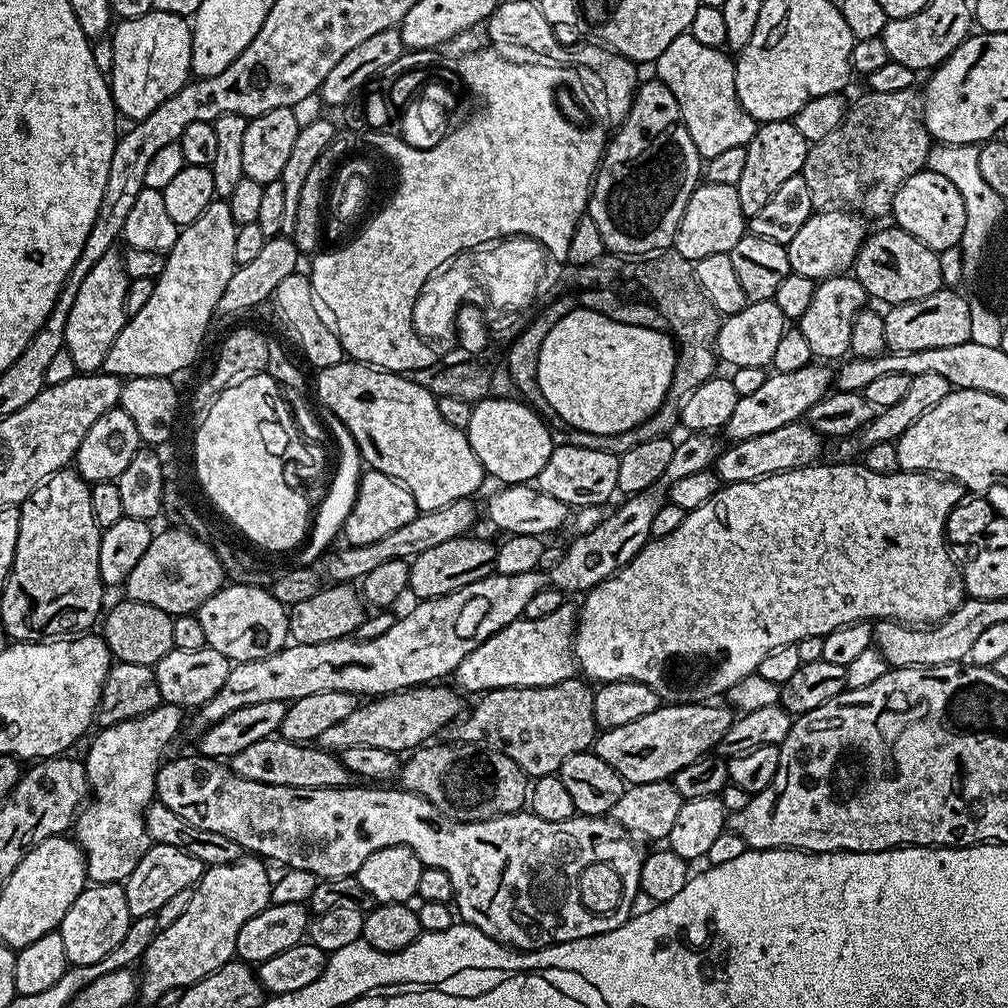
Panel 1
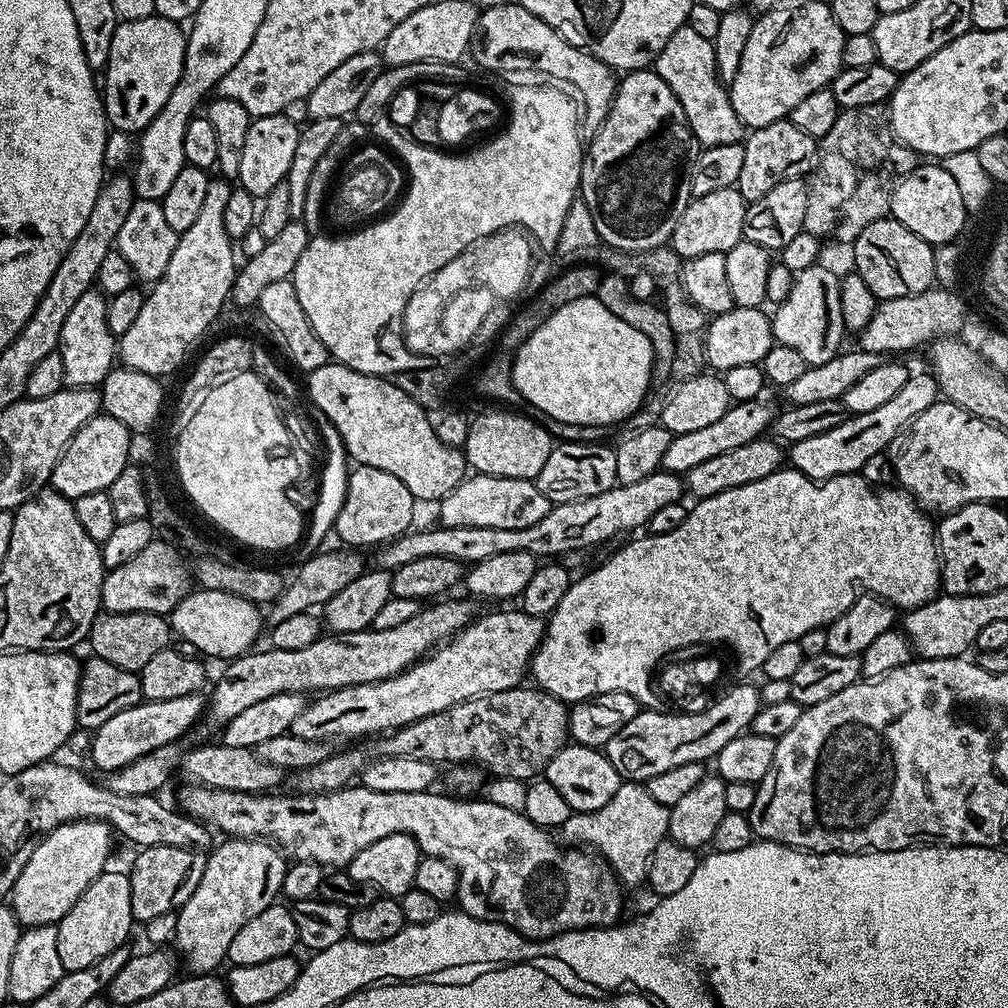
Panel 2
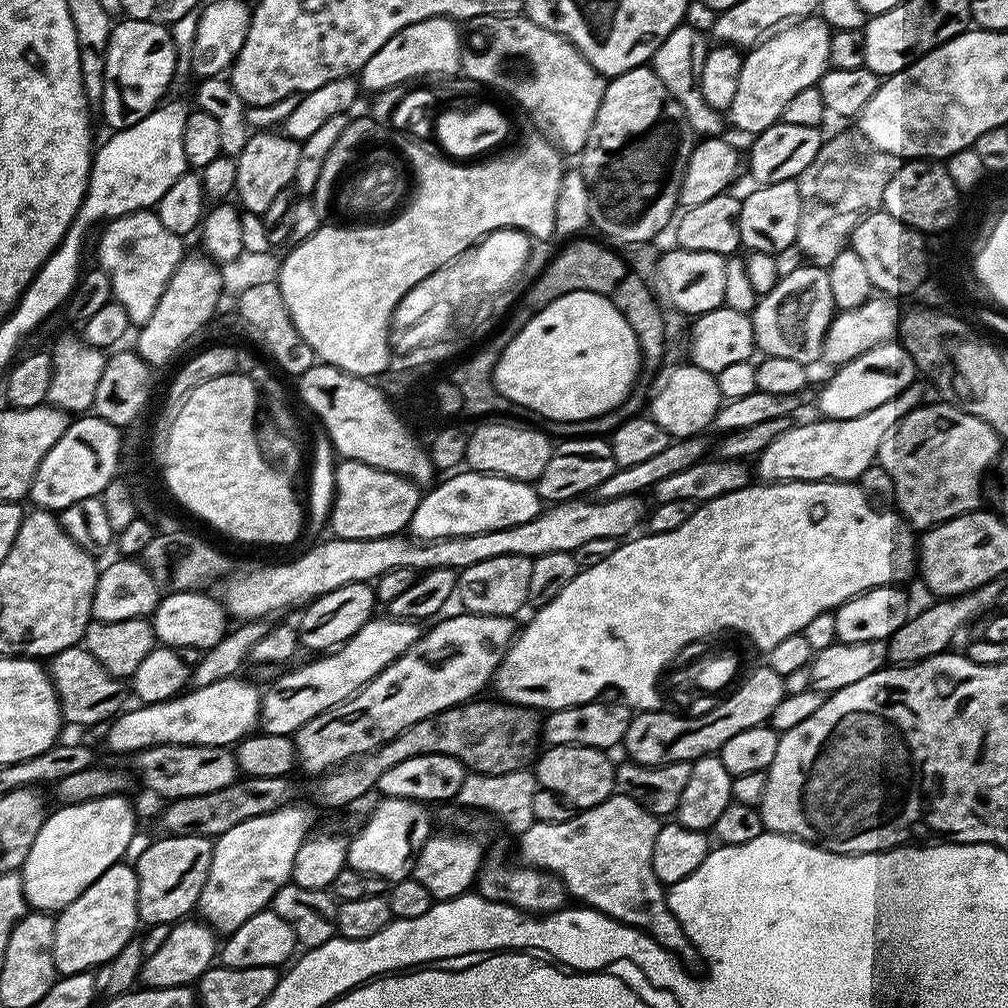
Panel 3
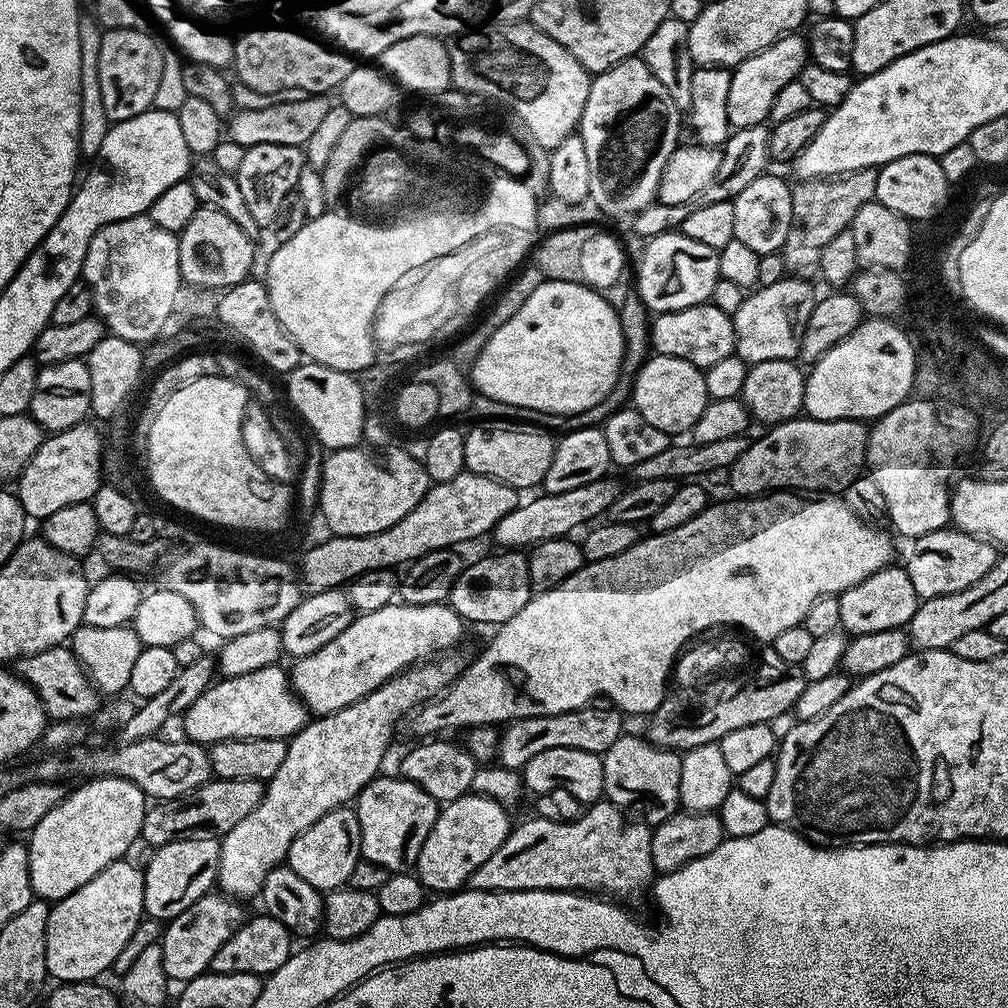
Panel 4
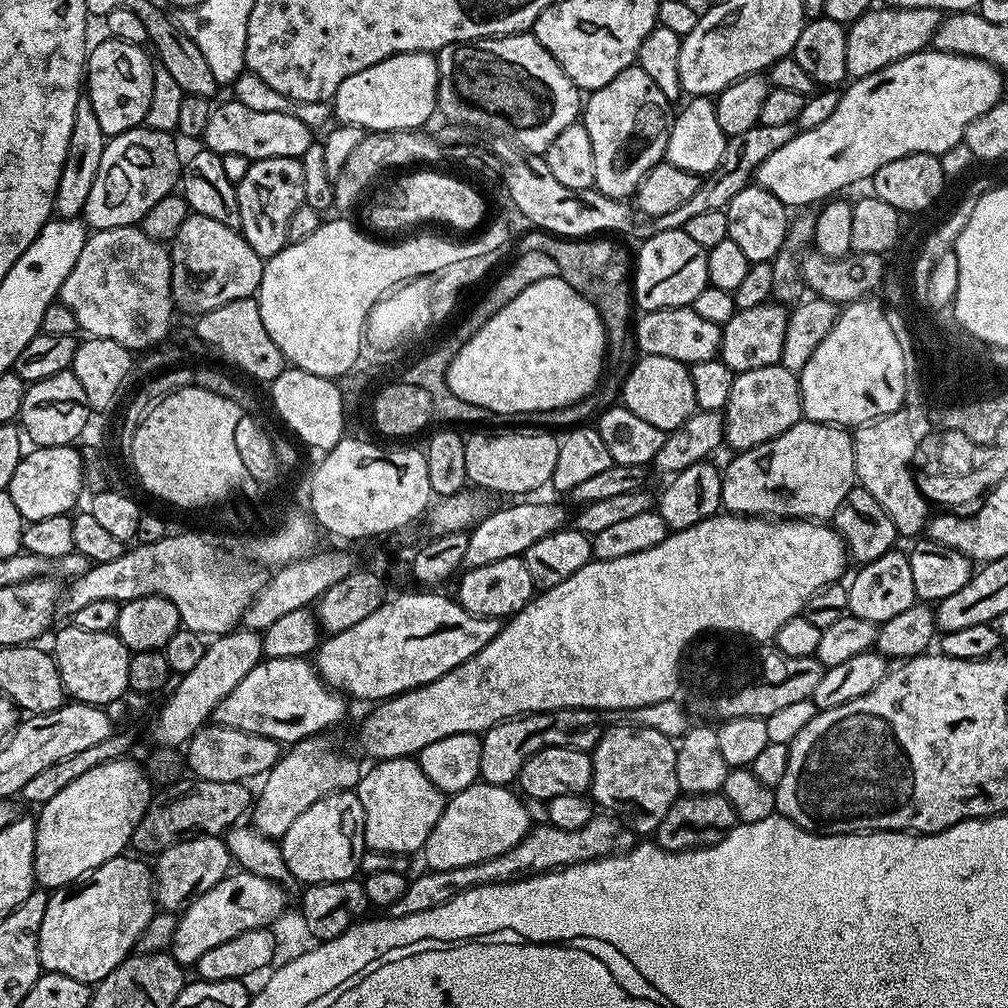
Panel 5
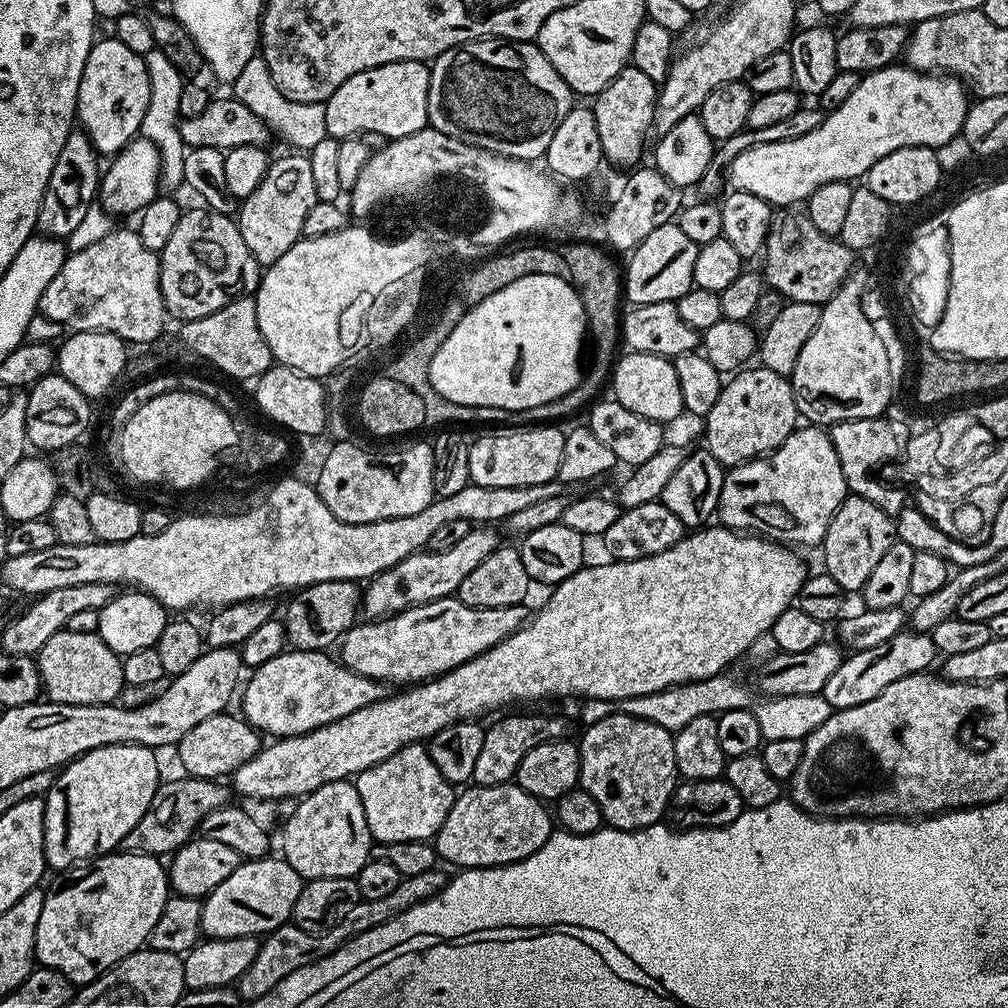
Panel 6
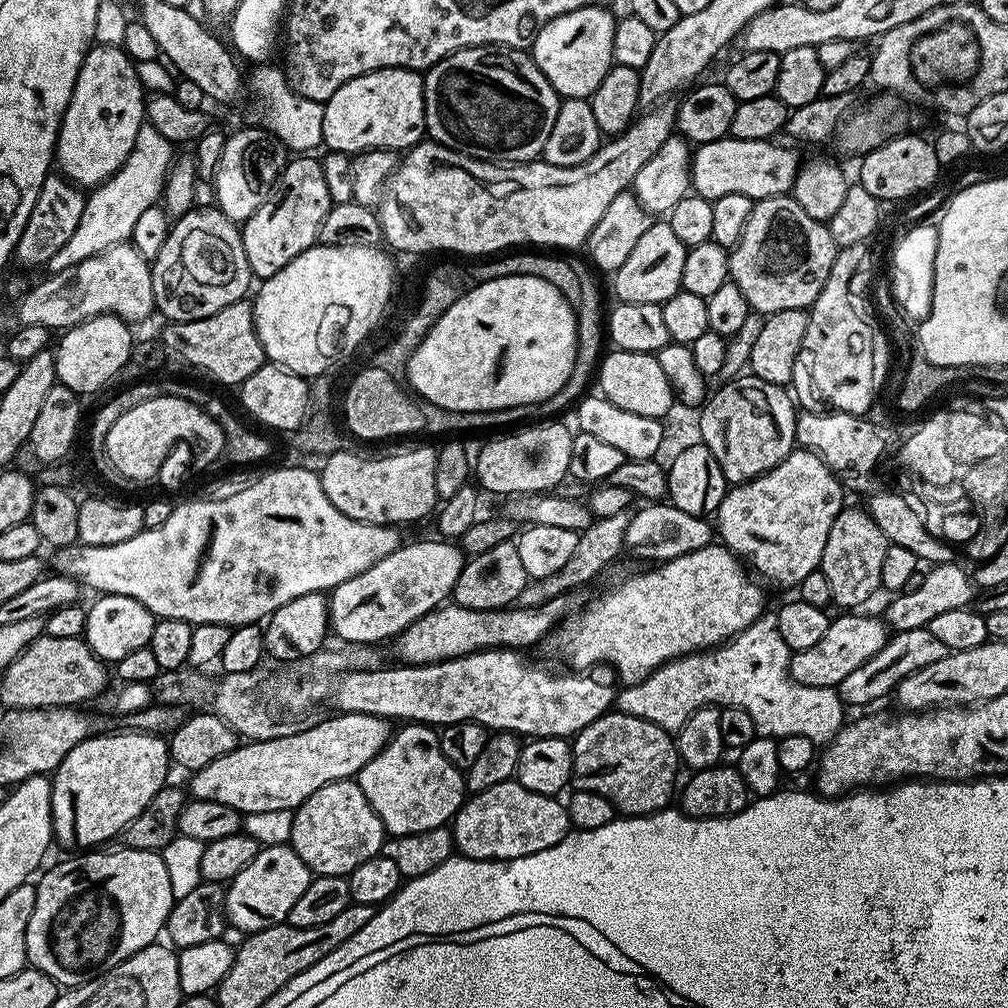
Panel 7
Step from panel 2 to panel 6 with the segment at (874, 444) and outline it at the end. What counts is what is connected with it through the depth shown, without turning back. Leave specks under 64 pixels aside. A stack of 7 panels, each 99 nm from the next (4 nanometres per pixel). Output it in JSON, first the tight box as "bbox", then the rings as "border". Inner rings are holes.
{"bbox":[716,426,850,546],"border":[[[820,426],[804,427],[808,428],[797,427],[780,446],[767,455],[747,460],[725,471],[722,494],[716,507],[716,516],[723,527],[741,534],[755,534],[777,542],[787,542],[792,546],[823,545],[824,535],[838,506],[842,506],[842,502],[850,493],[831,435]]]}

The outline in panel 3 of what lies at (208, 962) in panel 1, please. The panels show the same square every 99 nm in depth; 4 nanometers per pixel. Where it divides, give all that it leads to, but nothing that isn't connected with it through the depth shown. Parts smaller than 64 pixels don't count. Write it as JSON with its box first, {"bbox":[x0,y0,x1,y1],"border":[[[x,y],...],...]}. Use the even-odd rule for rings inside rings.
{"bbox":[198,802,313,932],"border":[[[289,802],[270,814],[238,822],[238,826],[230,826],[230,830],[215,837],[210,874],[198,905],[199,915],[213,932],[235,931],[248,919],[265,911],[279,888],[291,881],[294,854],[298,854],[313,831],[311,810],[296,803]]]}

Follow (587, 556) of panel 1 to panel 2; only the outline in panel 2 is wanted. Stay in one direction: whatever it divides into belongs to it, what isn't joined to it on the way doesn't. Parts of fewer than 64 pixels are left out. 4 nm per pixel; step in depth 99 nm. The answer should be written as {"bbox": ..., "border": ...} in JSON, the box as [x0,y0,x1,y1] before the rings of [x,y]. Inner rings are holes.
{"bbox":[102,598,477,796],"border":[[[444,598],[431,606],[421,607],[420,612],[414,614],[414,618],[402,622],[402,626],[390,626],[390,630],[378,630],[370,627],[362,632],[324,634],[314,642],[310,642],[310,646],[302,646],[302,650],[278,650],[268,646],[265,647],[265,652],[253,650],[244,653],[243,656],[236,657],[235,660],[227,661],[225,668],[228,669],[221,674],[220,681],[217,682],[216,689],[212,692],[212,697],[210,695],[207,697],[206,718],[201,719],[198,726],[185,732],[179,740],[170,742],[166,746],[158,746],[158,750],[150,750],[150,754],[142,754],[142,758],[138,758],[126,766],[111,769],[105,775],[108,777],[103,777],[102,783],[104,787],[109,788],[114,794],[122,794],[123,796],[150,796],[159,793],[161,791],[159,788],[167,786],[168,779],[175,774],[176,768],[178,772],[178,769],[184,763],[185,756],[192,751],[193,747],[205,743],[206,738],[211,737],[208,735],[211,734],[212,728],[216,728],[216,730],[223,729],[225,724],[230,723],[234,718],[238,718],[238,714],[242,714],[242,710],[247,710],[248,707],[254,706],[257,702],[262,702],[265,698],[270,698],[274,694],[286,694],[287,692],[320,694],[325,690],[345,688],[355,684],[376,684],[379,680],[397,676],[399,672],[406,671],[417,660],[427,656],[433,648],[443,644],[446,640],[452,639],[467,624],[472,623],[477,615],[475,608],[477,605],[468,598],[463,598],[464,600],[448,599],[452,598]]]}

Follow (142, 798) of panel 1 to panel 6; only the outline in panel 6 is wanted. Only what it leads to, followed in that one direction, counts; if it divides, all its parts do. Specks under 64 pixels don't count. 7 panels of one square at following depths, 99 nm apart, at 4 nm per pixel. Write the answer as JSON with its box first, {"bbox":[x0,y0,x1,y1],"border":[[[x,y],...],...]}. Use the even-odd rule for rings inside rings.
{"bbox":[242,650,386,738],"border":[[[285,650],[280,652],[276,657],[270,658],[264,665],[259,665],[251,673],[252,677],[247,680],[242,688],[242,696],[244,692],[244,712],[242,711],[243,719],[247,720],[257,732],[267,734],[269,732],[272,738],[283,738],[285,736],[301,736],[310,730],[318,730],[322,726],[326,726],[330,722],[338,722],[338,718],[346,718],[346,714],[354,714],[354,710],[362,710],[362,706],[370,706],[374,702],[378,702],[386,695],[385,685],[381,684],[378,680],[371,680],[362,674],[358,674],[354,670],[347,668],[345,664],[340,663],[339,659],[328,657],[327,651],[323,652],[298,652],[295,650]]]}

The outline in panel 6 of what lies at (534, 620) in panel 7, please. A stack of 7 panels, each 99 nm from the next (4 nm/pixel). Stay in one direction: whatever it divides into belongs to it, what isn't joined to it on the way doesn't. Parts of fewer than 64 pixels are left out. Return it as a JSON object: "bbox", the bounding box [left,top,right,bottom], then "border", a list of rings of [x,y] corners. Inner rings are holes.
{"bbox":[338,598,529,686],"border":[[[445,598],[431,600],[393,616],[372,618],[363,624],[357,622],[352,625],[349,632],[344,633],[342,643],[339,645],[338,659],[350,670],[362,674],[371,680],[378,680],[385,686],[415,686],[423,681],[441,676],[443,672],[454,670],[462,666],[467,660],[473,660],[478,654],[489,652],[494,646],[506,639],[510,634],[517,632],[529,619],[524,604],[514,606],[494,606],[493,608],[471,608],[466,606],[459,598]]]}

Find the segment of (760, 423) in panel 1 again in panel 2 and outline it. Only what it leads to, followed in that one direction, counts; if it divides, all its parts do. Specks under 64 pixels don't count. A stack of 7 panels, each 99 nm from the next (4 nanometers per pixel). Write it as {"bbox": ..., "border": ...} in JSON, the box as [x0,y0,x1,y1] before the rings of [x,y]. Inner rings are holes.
{"bbox":[661,398,774,474],"border":[[[764,398],[733,403],[732,407],[726,410],[726,414],[718,418],[718,422],[705,426],[703,430],[673,436],[666,454],[662,454],[661,469],[666,472],[686,474],[694,470],[694,466],[706,462],[706,458],[715,458],[717,454],[722,454],[725,450],[734,450],[746,442],[759,440],[771,429],[773,415],[774,408],[771,408]]]}

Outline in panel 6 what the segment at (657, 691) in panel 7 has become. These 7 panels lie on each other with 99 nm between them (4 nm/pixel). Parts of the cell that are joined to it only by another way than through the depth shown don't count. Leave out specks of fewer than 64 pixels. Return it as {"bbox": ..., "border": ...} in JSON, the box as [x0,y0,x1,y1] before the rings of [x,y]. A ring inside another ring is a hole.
{"bbox":[580,674,833,741],"border":[[[729,674],[711,676],[705,680],[692,680],[688,684],[680,684],[676,688],[667,688],[654,694],[646,694],[638,698],[626,698],[625,700],[584,700],[580,708],[581,725],[587,726],[598,722],[602,718],[610,718],[610,714],[626,714],[630,718],[642,718],[646,722],[654,722],[662,726],[670,733],[683,730],[688,722],[703,715],[711,716],[722,712],[729,712],[735,708],[751,708],[753,714],[758,718],[758,726],[762,729],[765,741],[774,738],[798,738],[804,740],[826,718],[830,718],[833,708],[830,702],[826,702],[823,694],[811,696],[774,696],[771,698],[757,699],[757,704],[752,702],[754,692],[740,680],[735,680]]]}

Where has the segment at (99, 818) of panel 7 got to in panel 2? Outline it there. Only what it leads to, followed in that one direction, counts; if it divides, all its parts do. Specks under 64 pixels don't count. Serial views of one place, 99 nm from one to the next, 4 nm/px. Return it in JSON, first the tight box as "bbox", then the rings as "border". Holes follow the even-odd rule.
{"bbox":[10,820,113,928],"border":[[[78,820],[75,824],[58,826],[49,836],[44,837],[36,845],[34,854],[30,854],[30,862],[26,862],[22,874],[18,874],[10,893],[10,907],[21,925],[33,928],[43,924],[59,924],[61,918],[72,909],[74,902],[78,902],[80,895],[109,867],[112,836],[113,829],[103,820]]]}

